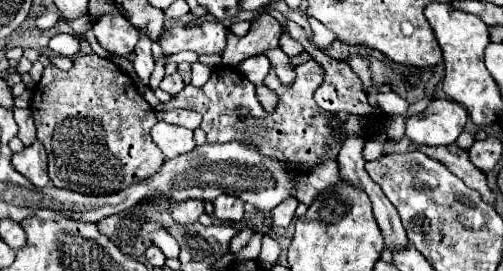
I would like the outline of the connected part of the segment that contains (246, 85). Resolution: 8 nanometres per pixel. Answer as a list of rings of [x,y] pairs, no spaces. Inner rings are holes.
[[[313,60],[297,66],[297,82],[289,88],[285,88],[275,76],[275,72],[269,70],[263,84],[275,90],[281,98],[279,108],[273,114],[269,114],[257,102],[255,84],[251,84],[237,68],[219,66],[213,70],[205,86],[201,88],[195,88],[191,84],[185,86],[175,98],[163,104],[157,112],[165,112],[173,108],[195,110],[203,116],[201,128],[207,134],[207,142],[241,140],[243,144],[257,148],[263,156],[271,156],[275,160],[285,160],[285,162],[289,160],[289,164],[293,166],[299,164],[299,168],[313,168],[319,162],[335,160],[339,152],[339,142],[335,140],[335,132],[329,128],[331,116],[325,110],[321,110],[313,100],[313,92],[321,86],[321,82],[323,82],[323,68]],[[237,106],[247,106],[251,110],[249,116],[239,120],[235,114]]]

